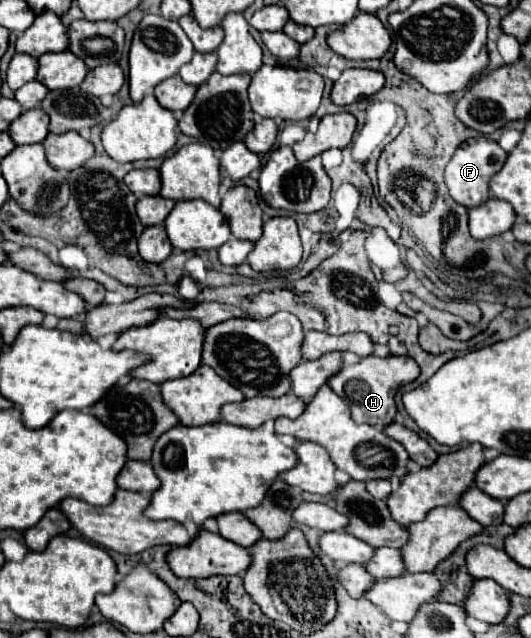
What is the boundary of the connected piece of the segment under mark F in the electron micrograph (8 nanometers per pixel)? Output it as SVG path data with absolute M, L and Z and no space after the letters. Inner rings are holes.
M486 136L464 142L446 166L444 178L446 178L446 186L450 190L450 196L466 208L482 206L482 202L488 202L488 198L490 198L490 190L488 190L490 178L492 178L494 172L498 172L504 166L506 158L508 158L508 154L494 140L488 140Z

